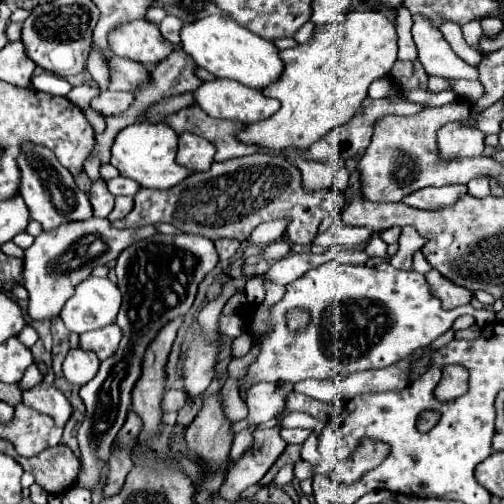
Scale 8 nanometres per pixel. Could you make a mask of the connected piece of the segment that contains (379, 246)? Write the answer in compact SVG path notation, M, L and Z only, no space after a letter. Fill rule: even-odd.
M373 235L373 239L371 239L369 245L365 247L365 253L367 253L369 257L383 257L383 259L389 257L389 255L387 255L387 243L385 243L379 235Z

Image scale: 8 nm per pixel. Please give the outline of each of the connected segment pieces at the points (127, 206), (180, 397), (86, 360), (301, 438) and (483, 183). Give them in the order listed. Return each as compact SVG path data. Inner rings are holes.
M119 197L115 199L115 207L107 219L113 223L124 218L133 209L133 197Z
M181 389L167 390L162 399L162 409L165 412L178 412L185 405L187 398L188 396Z
M73 349L73 351L69 351L69 355L63 361L63 375L69 383L81 387L97 375L99 365L101 365L101 361L91 351Z
M281 429L281 437L287 443L305 443L309 433L311 433L309 429Z
M477 177L477 179L469 181L467 187L469 187L469 195L473 195L473 197L481 199L481 197L489 195L489 179L487 177Z

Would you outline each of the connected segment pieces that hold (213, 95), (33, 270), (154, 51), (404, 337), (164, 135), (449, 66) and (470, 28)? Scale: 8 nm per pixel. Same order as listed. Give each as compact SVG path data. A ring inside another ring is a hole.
M213 79L213 81L205 81L195 93L195 103L211 117L217 119L231 119L231 121L241 121L241 123L257 123L267 119L269 115L279 111L279 101L277 99L269 99L265 97L261 91L245 87L241 83L229 81L229 79Z
M91 217L87 221L71 221L53 231L43 231L35 243L25 251L23 259L23 287L29 293L27 313L33 321L51 321L59 317L63 303L73 295L73 289L91 275L97 265L107 265L115 261L119 253L135 241L155 235L155 227L135 227L135 229L115 229L107 219Z
M137 19L111 33L111 51L117 57L127 57L143 65L157 65L175 49L167 43L159 27L147 19Z
M335 261L319 265L287 283L283 299L269 307L271 327L263 333L259 355L247 367L239 391L259 381L341 381L355 371L389 367L449 331L453 321L463 313L473 315L479 327L497 319L495 313L473 309L471 305L443 311L439 299L435 299L427 287L425 275L399 271L391 267L389 261L375 267L343 265ZM293 307L305 307L311 313L309 327L297 335L291 335L283 323L285 313Z
M133 123L125 127L115 137L111 147L111 165L119 169L121 175L135 179L141 187L153 189L169 189L181 183L191 171L177 163L177 133L167 123Z
M413 15L413 41L419 49L419 61L423 63L427 75L437 75L443 79L477 79L477 69L465 63L461 57L455 55L455 51L449 47L449 43L443 39L441 31L433 27L431 19L423 19L423 15Z
M469 21L469 23L463 25L463 37L465 37L465 41L467 41L473 49L479 49L479 47L477 47L477 41L479 41L481 33L483 33L483 31L481 31L479 21Z

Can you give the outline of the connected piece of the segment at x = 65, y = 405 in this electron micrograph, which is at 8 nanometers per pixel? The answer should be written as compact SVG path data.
M41 383L41 385L25 391L23 403L45 415L51 415L55 424L61 428L65 427L73 413L69 399L55 385L49 385L49 383Z

